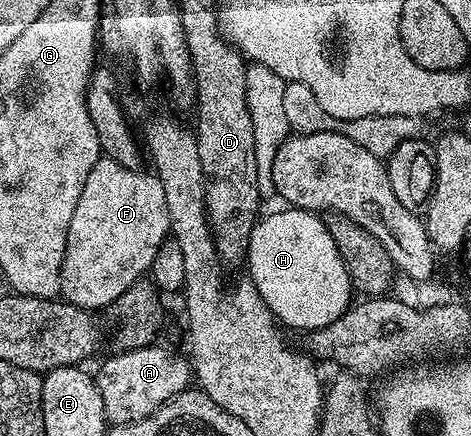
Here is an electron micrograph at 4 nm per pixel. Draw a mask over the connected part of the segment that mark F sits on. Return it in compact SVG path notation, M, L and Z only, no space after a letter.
M100 156L99 162L89 171L89 179L85 179L85 188L81 191L81 199L77 199L77 208L73 211L73 220L69 222L69 235L65 243L65 259L61 263L62 300L68 301L88 311L106 310L115 304L115 300L129 287L140 284L139 277L148 272L157 255L157 247L168 240L171 232L169 223L169 207L165 207L165 187L161 187L161 179L154 172L143 173L139 169L130 169L117 163L112 157Z

